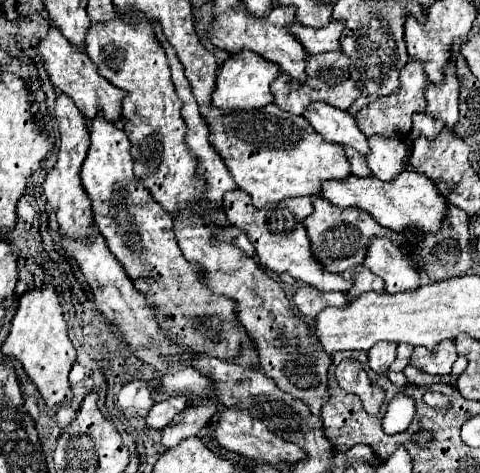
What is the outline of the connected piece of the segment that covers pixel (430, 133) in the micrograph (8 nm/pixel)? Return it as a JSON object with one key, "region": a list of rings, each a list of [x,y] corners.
{"region":[[[417,113],[413,115],[413,129],[411,129],[411,137],[419,137],[425,135],[429,141],[433,141],[443,129],[441,121],[433,121],[431,117],[427,117],[427,113]]]}

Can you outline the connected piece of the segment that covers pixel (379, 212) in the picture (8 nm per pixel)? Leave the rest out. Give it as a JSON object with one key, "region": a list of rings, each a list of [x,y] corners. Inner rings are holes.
{"region":[[[403,171],[391,183],[385,183],[377,177],[357,177],[357,175],[347,177],[345,181],[325,181],[321,187],[321,193],[325,199],[329,199],[337,207],[359,207],[359,209],[371,213],[379,225],[393,229],[393,231],[419,231],[423,235],[439,233],[441,225],[445,221],[445,213],[447,213],[447,201],[445,201],[445,197],[441,197],[441,193],[433,185],[433,181],[429,181],[425,175],[415,173],[415,171]]]}

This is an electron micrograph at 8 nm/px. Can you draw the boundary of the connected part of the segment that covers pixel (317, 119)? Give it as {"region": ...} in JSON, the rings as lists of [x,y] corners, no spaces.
{"region":[[[315,103],[305,111],[305,117],[325,141],[353,147],[361,155],[369,153],[367,137],[361,133],[357,121],[347,111],[339,111],[333,109],[331,105]]]}

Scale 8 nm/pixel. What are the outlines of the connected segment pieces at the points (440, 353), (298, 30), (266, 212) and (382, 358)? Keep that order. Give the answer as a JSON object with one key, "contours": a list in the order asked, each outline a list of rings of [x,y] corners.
{"contours":[[[[441,341],[437,349],[425,349],[425,347],[413,347],[413,355],[409,365],[417,367],[431,375],[449,375],[451,367],[457,359],[455,343],[453,341]]],[[[331,21],[323,29],[313,29],[313,27],[305,27],[305,25],[295,23],[291,27],[291,31],[295,33],[295,37],[303,43],[303,47],[311,55],[319,55],[325,51],[337,51],[339,49],[339,37],[343,31],[343,21]]],[[[235,189],[235,191],[225,193],[223,207],[225,207],[225,215],[231,221],[231,225],[243,229],[247,233],[249,241],[253,241],[261,267],[265,267],[277,275],[289,273],[293,279],[299,279],[321,291],[347,293],[353,287],[353,281],[345,279],[341,273],[339,275],[329,273],[317,259],[313,259],[311,241],[309,241],[307,229],[305,229],[305,217],[309,217],[313,213],[313,203],[309,197],[293,197],[293,199],[281,201],[281,203],[273,203],[273,205],[265,205],[263,209],[257,209],[257,207],[253,207],[253,203],[245,191]]],[[[377,343],[375,347],[369,349],[369,367],[377,373],[385,373],[389,369],[389,365],[393,363],[393,359],[397,357],[395,353],[397,345],[395,343]]]]}

